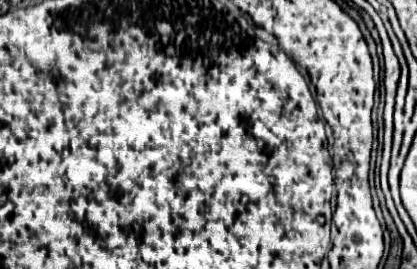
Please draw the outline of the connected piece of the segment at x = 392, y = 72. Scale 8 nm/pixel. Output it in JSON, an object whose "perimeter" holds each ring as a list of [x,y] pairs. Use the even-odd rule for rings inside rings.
{"perimeter":[[[384,47],[384,87],[386,87],[386,105],[384,105],[384,135],[386,139],[392,137],[392,113],[394,113],[394,97],[396,97],[396,85],[400,79],[400,63],[394,55],[392,47]]]}

